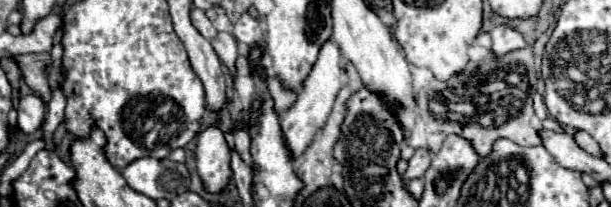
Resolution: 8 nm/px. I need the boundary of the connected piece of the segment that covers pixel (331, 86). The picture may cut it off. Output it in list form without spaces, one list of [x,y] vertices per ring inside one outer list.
[[[326,41],[326,45],[322,45],[322,49],[320,49],[318,61],[314,63],[314,69],[310,71],[308,79],[304,81],[304,89],[302,89],[298,101],[280,119],[282,137],[284,137],[284,143],[286,143],[292,159],[300,157],[304,153],[304,149],[312,143],[314,135],[324,127],[324,123],[330,115],[330,109],[334,105],[334,99],[340,91],[340,75],[342,75],[340,49],[332,41]]]

